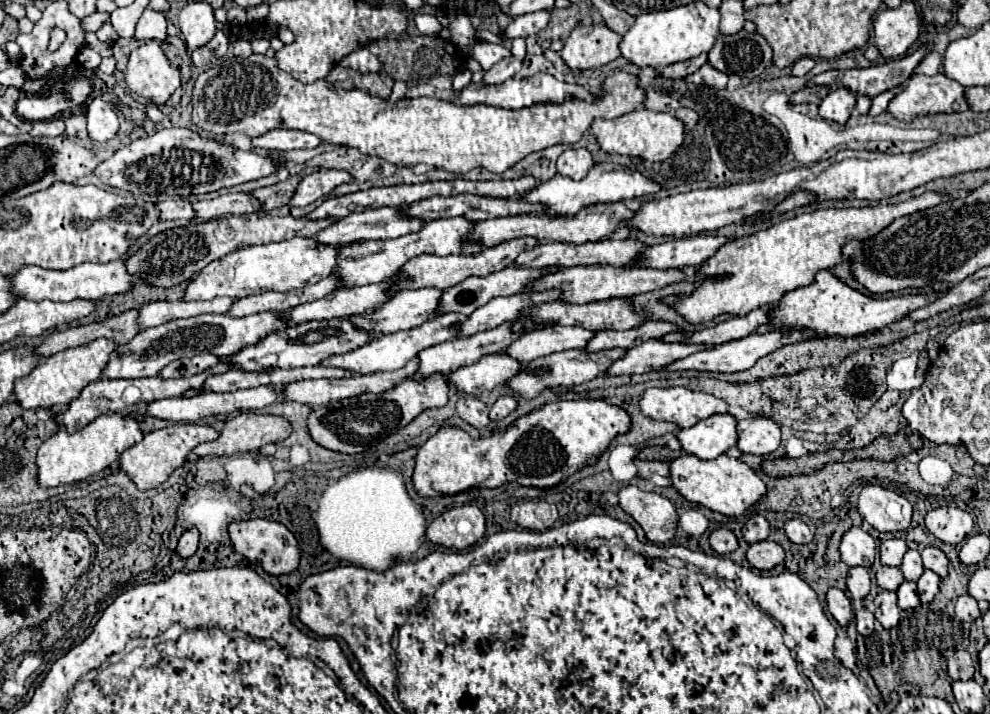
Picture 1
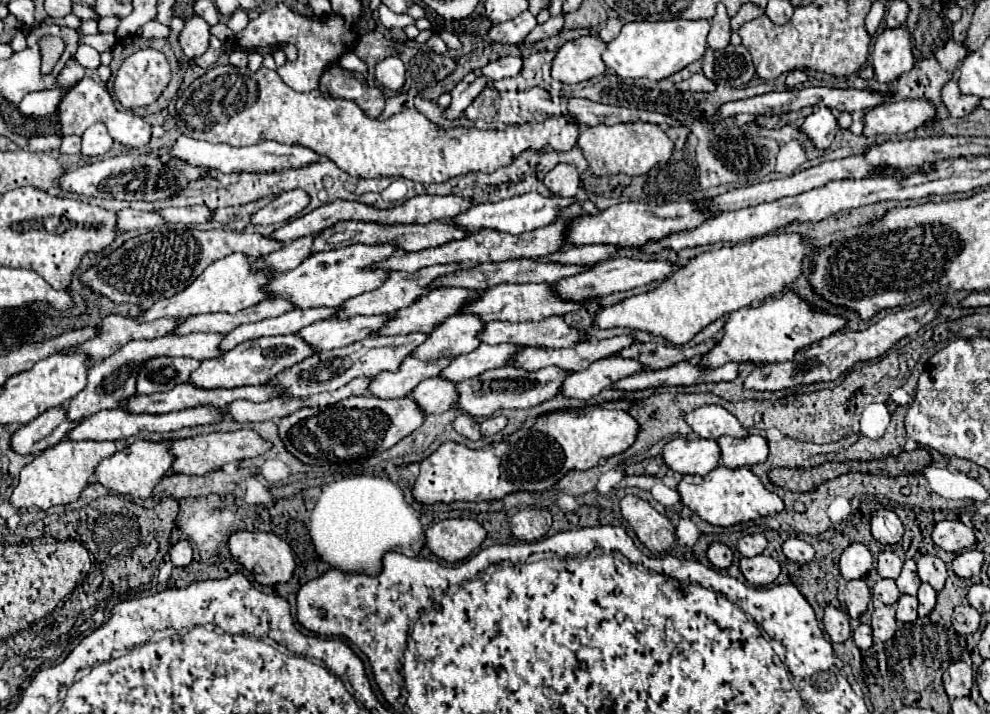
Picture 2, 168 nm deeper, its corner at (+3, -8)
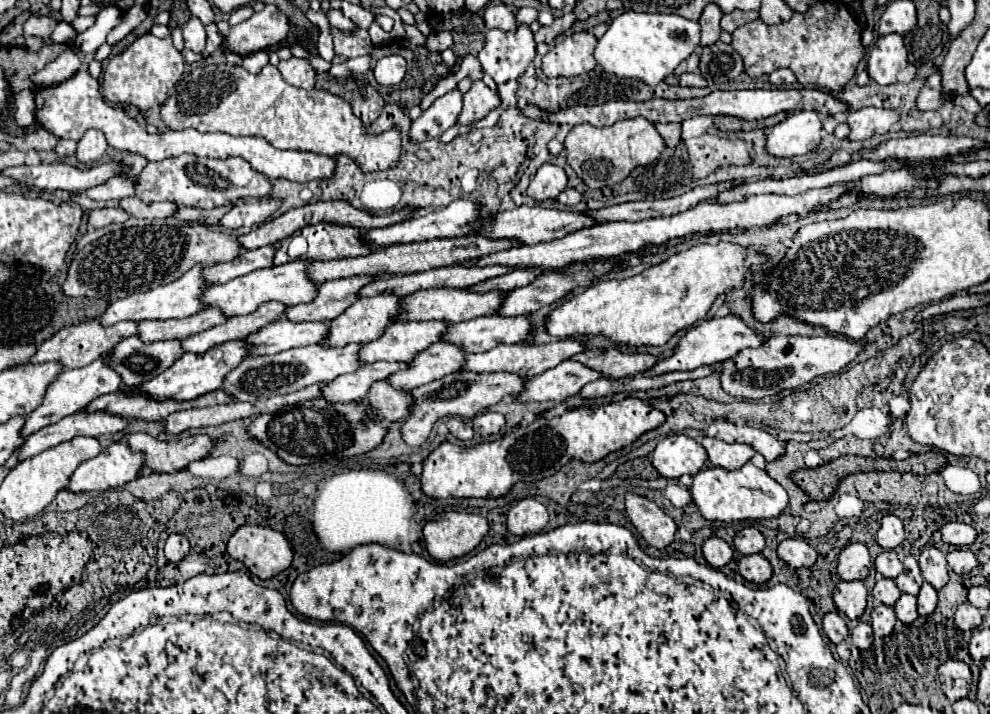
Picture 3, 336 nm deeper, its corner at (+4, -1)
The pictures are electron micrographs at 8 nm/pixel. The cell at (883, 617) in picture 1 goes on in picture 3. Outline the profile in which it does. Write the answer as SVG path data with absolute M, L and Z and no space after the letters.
M878 603L872 611L872 629L874 637L886 637L893 632L896 625L896 613L892 607Z

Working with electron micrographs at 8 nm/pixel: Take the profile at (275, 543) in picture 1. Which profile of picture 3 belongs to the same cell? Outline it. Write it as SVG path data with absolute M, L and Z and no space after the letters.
M242 525L228 541L228 555L242 561L258 579L270 579L292 563L292 549L286 537L270 527Z

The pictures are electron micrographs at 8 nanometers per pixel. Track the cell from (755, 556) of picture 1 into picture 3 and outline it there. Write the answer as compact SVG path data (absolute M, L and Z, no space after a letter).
M758 553L758 555L748 555L738 561L738 573L756 585L764 585L772 577L772 567L770 563Z

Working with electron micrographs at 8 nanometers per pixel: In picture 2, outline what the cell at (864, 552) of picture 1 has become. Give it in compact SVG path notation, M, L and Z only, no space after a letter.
M859 542L847 546L839 560L839 568L841 568L841 574L845 580L865 578L867 572L871 570L871 566L873 566L871 552L865 544L859 544Z

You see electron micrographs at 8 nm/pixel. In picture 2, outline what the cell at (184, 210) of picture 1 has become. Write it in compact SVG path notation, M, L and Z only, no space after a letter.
M119 210L117 212L119 218L119 230L127 232L127 230L153 230L157 226L163 226L165 220L161 218L159 212L141 212L141 210Z

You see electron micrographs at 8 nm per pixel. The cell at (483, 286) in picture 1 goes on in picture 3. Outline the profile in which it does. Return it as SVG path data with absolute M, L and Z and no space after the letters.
M376 295L370 299L358 299L342 315L330 319L328 335L322 341L322 345L344 347L348 343L368 343L370 339L374 339L374 335L382 335L382 327L386 327L386 323L390 323L396 313L398 313L398 297L394 295Z

